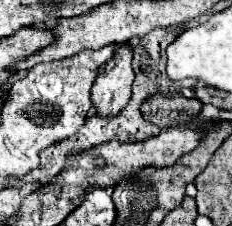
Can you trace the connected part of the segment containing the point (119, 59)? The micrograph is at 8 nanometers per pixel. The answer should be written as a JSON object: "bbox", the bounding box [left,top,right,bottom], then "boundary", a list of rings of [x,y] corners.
{"bbox":[91,48,133,118],"boundary":[[[115,48],[113,60],[99,68],[99,74],[91,86],[91,102],[101,118],[117,116],[131,98],[133,52],[125,48]]]}

